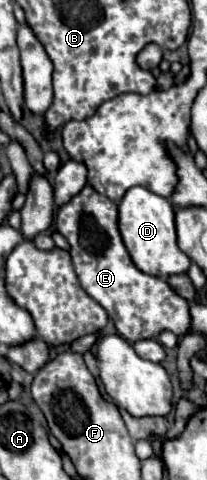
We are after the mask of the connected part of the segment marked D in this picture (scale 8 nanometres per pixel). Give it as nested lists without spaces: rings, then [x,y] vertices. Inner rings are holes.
[[[131,187],[121,203],[119,203],[119,233],[123,243],[135,263],[147,275],[155,275],[167,279],[169,275],[185,273],[191,265],[191,259],[177,247],[177,233],[175,233],[175,211],[173,205],[153,191],[145,187]]]

